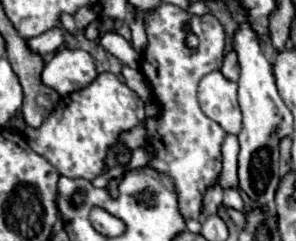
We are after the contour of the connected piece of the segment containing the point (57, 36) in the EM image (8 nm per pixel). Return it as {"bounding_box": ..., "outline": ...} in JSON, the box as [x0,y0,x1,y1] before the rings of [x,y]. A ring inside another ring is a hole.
{"bounding_box":[28,26,66,56],"outline":[[[58,26],[58,28],[52,28],[52,30],[40,34],[40,38],[30,38],[28,44],[34,52],[44,56],[44,54],[56,52],[56,48],[60,48],[64,44],[64,36],[66,36],[66,30]]]}

